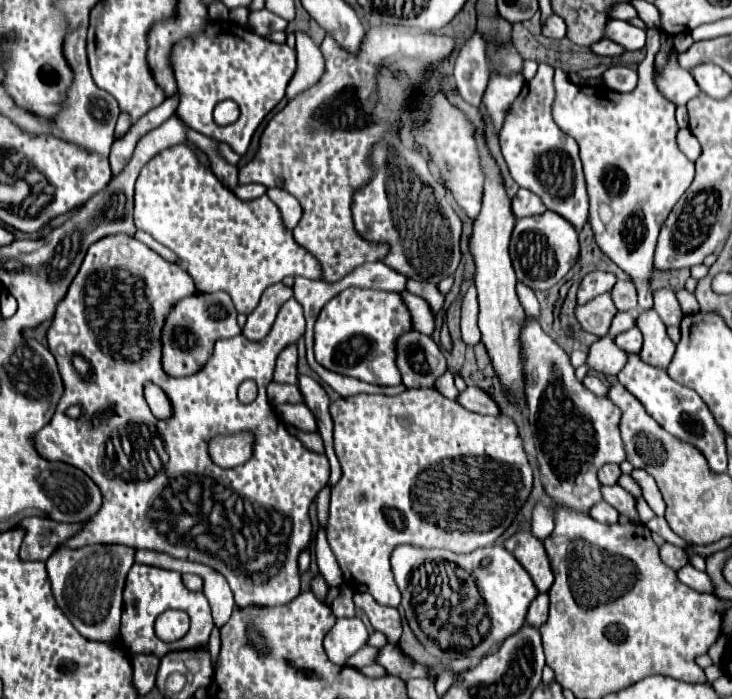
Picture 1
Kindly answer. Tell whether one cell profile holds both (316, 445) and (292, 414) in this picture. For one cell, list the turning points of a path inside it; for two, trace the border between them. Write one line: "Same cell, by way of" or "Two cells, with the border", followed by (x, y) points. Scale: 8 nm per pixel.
Two cells, with the border (286, 425), (293, 425), (296, 429), (301, 429), (303, 432), (317, 432)

